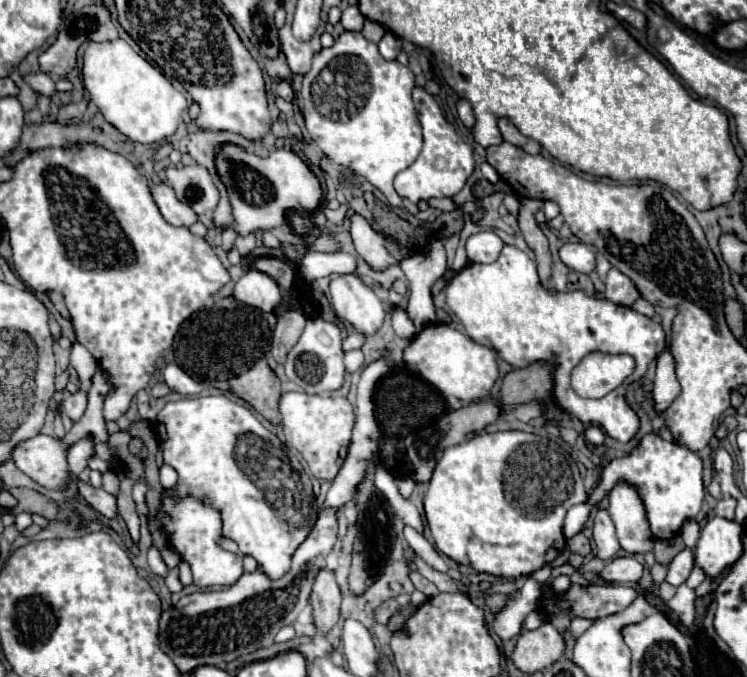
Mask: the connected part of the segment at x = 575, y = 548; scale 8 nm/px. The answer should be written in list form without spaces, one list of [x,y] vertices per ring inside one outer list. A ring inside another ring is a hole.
[[[583,532],[575,534],[573,538],[569,538],[569,546],[571,546],[571,552],[577,552],[581,556],[587,556],[591,552],[591,542]]]

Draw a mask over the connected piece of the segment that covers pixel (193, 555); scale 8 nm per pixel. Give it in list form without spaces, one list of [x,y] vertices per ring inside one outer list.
[[[165,489],[163,494],[163,506],[159,512],[159,522],[169,534],[171,546],[181,554],[185,562],[189,562],[193,570],[193,582],[201,588],[207,586],[233,586],[241,574],[243,574],[243,558],[239,554],[221,550],[217,540],[221,538],[221,518],[217,510],[211,510],[209,506],[203,506],[203,502],[195,498],[177,500],[172,489]]]

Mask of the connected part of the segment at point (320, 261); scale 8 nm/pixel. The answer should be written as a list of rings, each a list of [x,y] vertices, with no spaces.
[[[311,250],[303,256],[303,260],[299,260],[299,274],[309,282],[329,274],[349,274],[355,272],[355,268],[357,268],[357,258],[345,252],[321,254]]]

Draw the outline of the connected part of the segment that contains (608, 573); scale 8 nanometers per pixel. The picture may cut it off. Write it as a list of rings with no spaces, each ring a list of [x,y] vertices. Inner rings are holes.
[[[617,556],[601,570],[601,576],[607,582],[639,582],[643,576],[643,564],[633,556]]]

